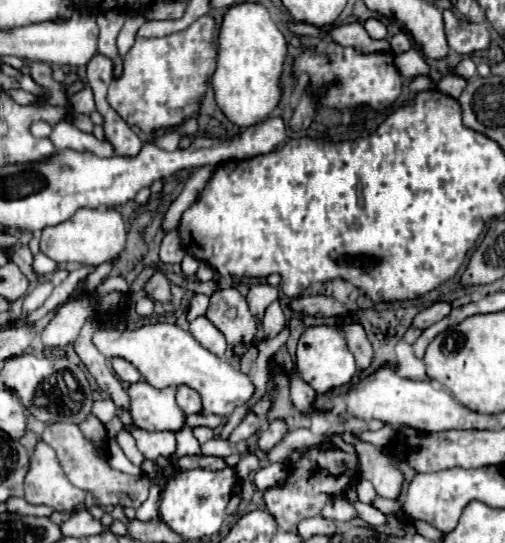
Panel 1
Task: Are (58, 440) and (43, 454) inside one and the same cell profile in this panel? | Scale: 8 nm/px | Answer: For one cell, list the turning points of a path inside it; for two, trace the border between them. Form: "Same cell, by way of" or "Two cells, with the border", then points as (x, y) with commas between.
Two cells, with the border (41, 442), (47, 443), (54, 449), (68, 481), (74, 487), (83, 489), (87, 493)

